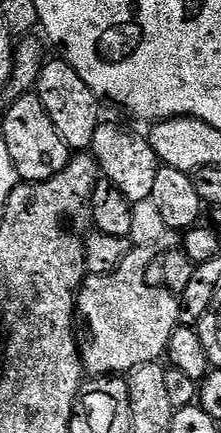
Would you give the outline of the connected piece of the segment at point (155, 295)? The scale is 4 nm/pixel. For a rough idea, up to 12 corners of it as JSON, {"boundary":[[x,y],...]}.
{"boundary":[[132,246],[88,274],[77,299],[93,327],[93,377],[123,377],[166,356],[180,300]]}

